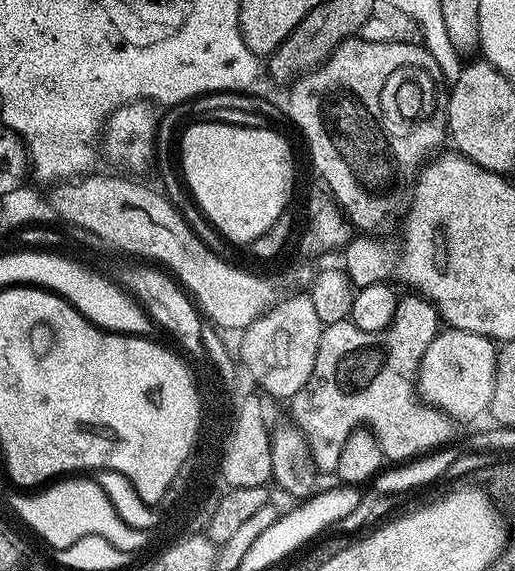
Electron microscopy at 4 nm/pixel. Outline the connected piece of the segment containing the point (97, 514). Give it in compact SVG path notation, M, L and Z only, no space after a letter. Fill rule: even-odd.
M57 472L55 482L47 482L46 476L39 477L36 483L26 489L27 502L23 502L23 506L27 506L27 518L35 522L35 527L39 526L36 535L43 530L38 536L40 539L47 534L43 542L48 547L52 547L54 542L71 544L71 538L79 541L82 537L99 536L117 548L127 550L148 533L146 528L127 528L129 520L119 512L101 480L95 482L95 474L101 472L87 472L83 478L81 472ZM39 514L43 514L43 518L39 518ZM51 518L55 518L55 526L51 526Z

